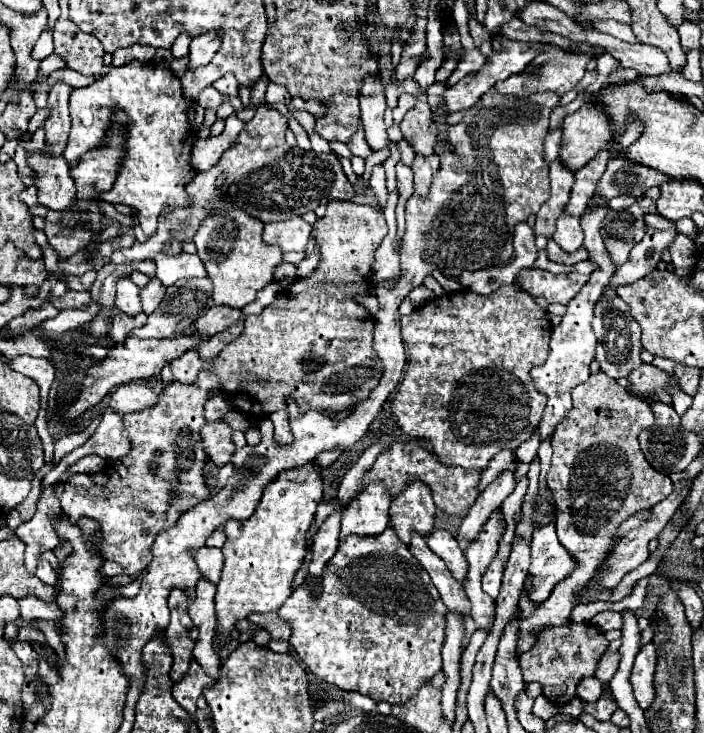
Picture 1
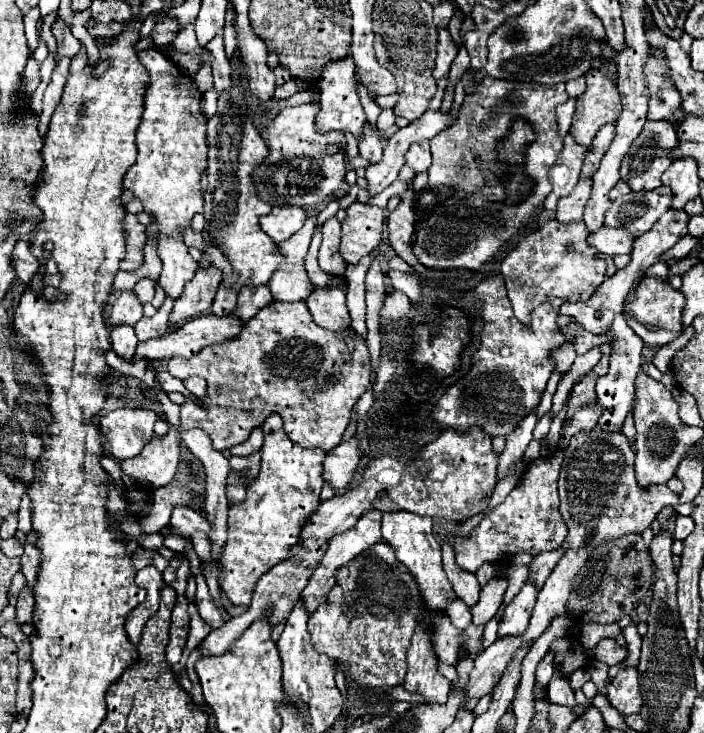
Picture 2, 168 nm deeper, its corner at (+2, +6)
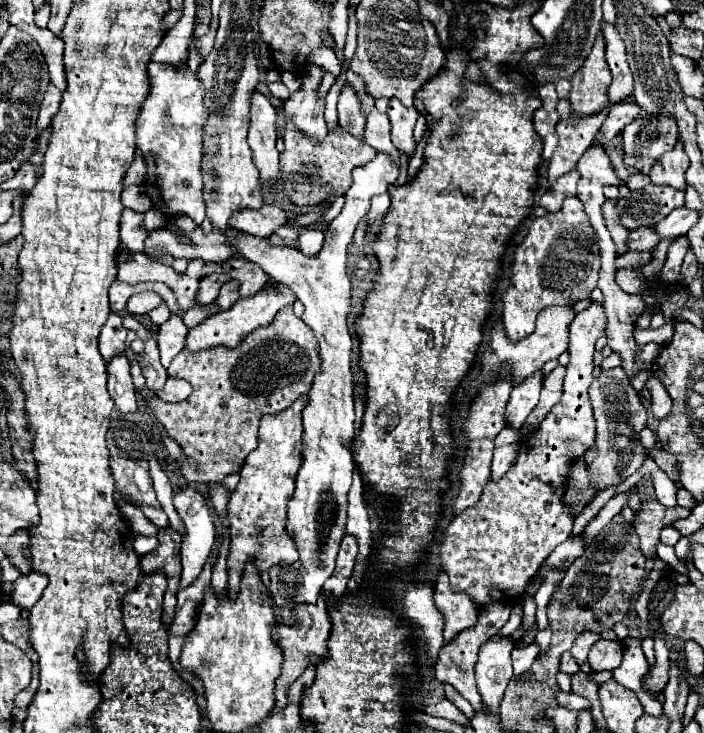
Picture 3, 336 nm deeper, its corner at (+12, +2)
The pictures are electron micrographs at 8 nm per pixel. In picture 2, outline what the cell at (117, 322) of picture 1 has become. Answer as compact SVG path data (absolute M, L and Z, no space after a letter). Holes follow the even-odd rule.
M118 325L110 331L110 341L112 341L112 349L114 353L124 359L124 361L132 361L136 347L138 347L138 339L134 335L134 327L124 327Z

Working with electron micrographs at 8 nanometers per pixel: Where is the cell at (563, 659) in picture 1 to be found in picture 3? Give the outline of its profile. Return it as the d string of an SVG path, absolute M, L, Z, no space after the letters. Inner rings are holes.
M600 639L588 653L588 663L594 671L614 671L622 661L622 643Z

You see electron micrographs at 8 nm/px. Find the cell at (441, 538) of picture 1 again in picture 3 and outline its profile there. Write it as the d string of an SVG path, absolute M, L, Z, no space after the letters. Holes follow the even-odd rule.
M440 571L438 581L436 581L434 603L436 603L436 607L440 607L440 611L446 617L444 641L454 639L454 635L458 635L458 631L464 631L464 629L476 625L478 609L474 607L472 599L464 591L454 591L450 587L448 575L444 575L444 571Z

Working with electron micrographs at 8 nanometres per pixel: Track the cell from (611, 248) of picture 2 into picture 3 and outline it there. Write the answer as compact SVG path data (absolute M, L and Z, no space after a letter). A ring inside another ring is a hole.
M640 227L628 233L626 239L626 247L628 251L650 251L658 245L660 239L656 239L656 235L652 235L652 227Z

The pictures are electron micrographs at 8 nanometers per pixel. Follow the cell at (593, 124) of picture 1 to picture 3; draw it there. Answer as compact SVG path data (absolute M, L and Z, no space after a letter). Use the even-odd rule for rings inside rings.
M604 37L596 39L592 53L584 61L584 67L580 67L578 75L572 77L572 91L570 91L570 105L572 105L572 117L584 119L594 113L604 111L610 105L608 99L608 87L610 87L612 75L608 71L606 59L604 59Z

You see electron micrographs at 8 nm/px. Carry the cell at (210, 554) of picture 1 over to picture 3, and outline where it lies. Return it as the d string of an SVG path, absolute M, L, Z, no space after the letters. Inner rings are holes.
M132 535L132 539L134 539L134 549L138 551L138 555L146 555L154 551L156 545L160 543L156 537L144 537L144 535Z

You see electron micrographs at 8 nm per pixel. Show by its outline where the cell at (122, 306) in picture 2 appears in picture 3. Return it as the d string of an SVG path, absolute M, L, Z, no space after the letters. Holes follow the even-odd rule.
M112 311L108 315L108 321L102 325L100 339L98 339L98 347L100 347L104 361L112 359L112 355L120 355L126 351L128 347L126 335L128 335L128 329L122 327L122 315Z

